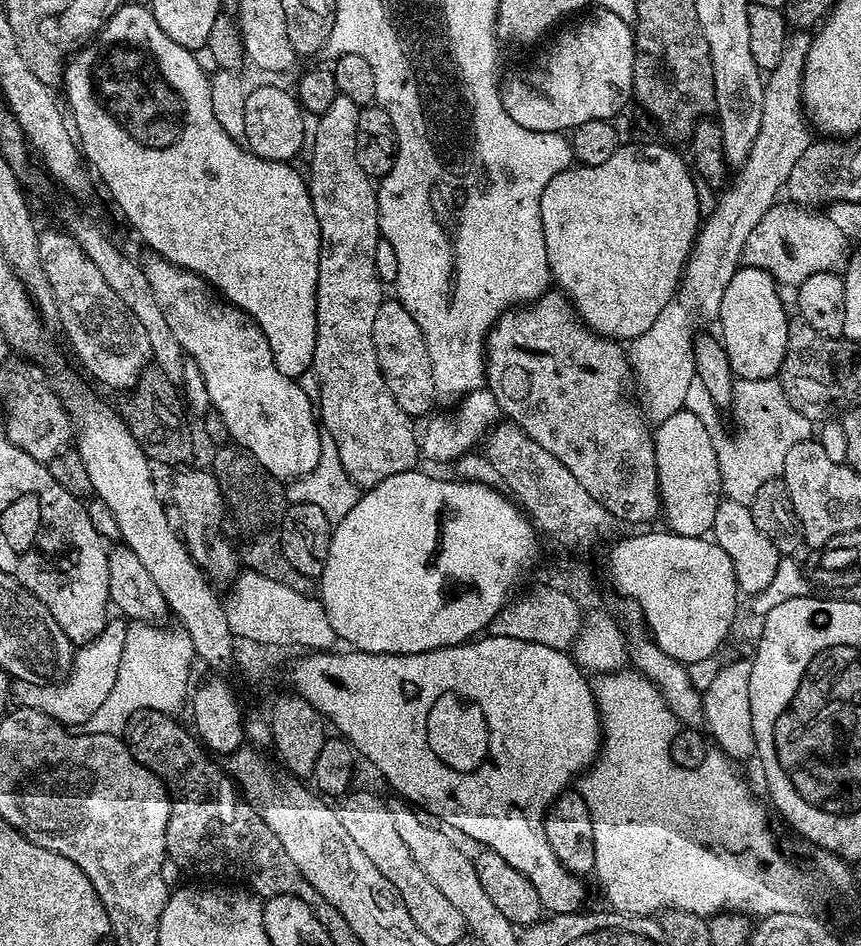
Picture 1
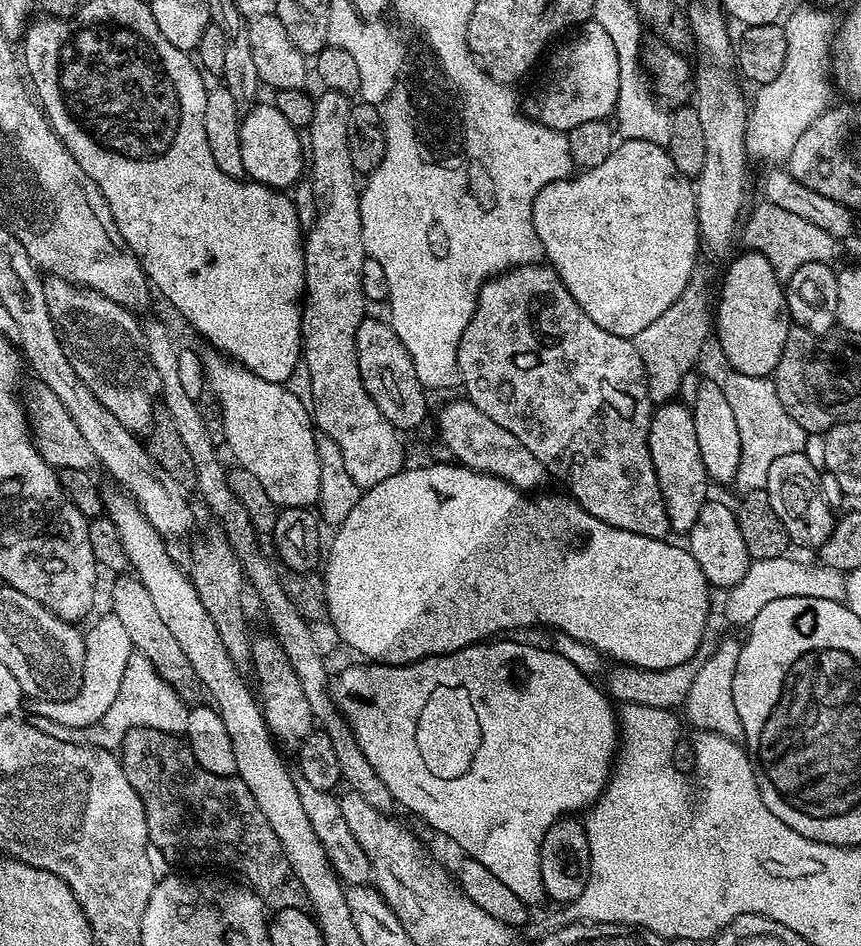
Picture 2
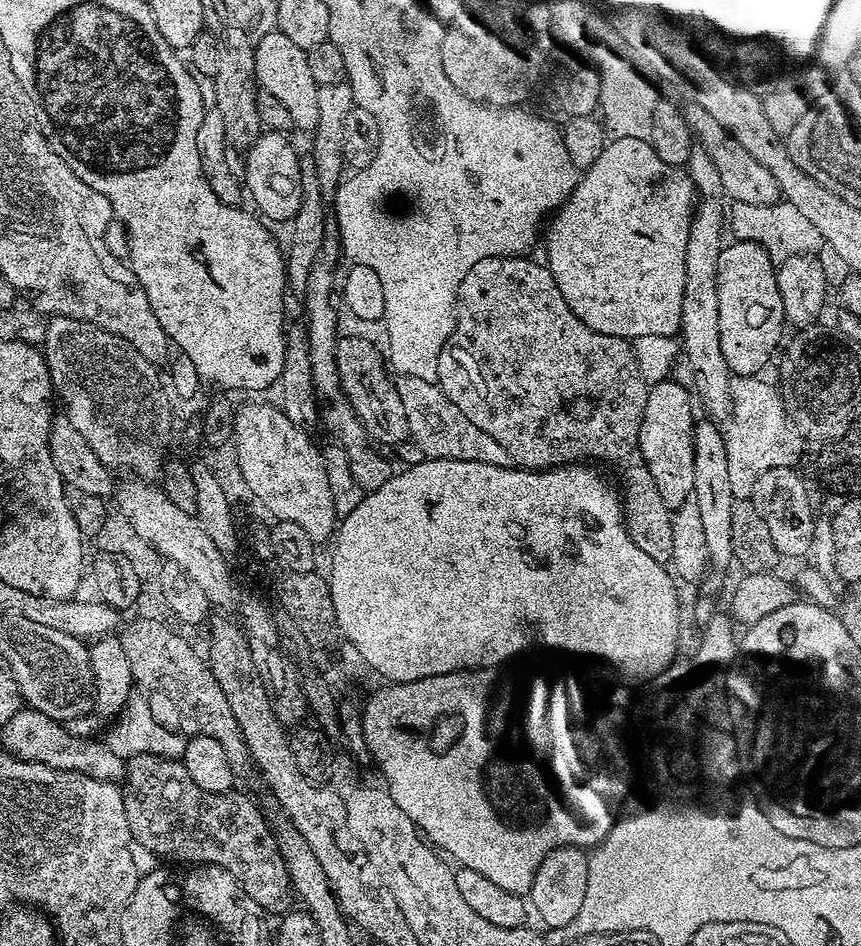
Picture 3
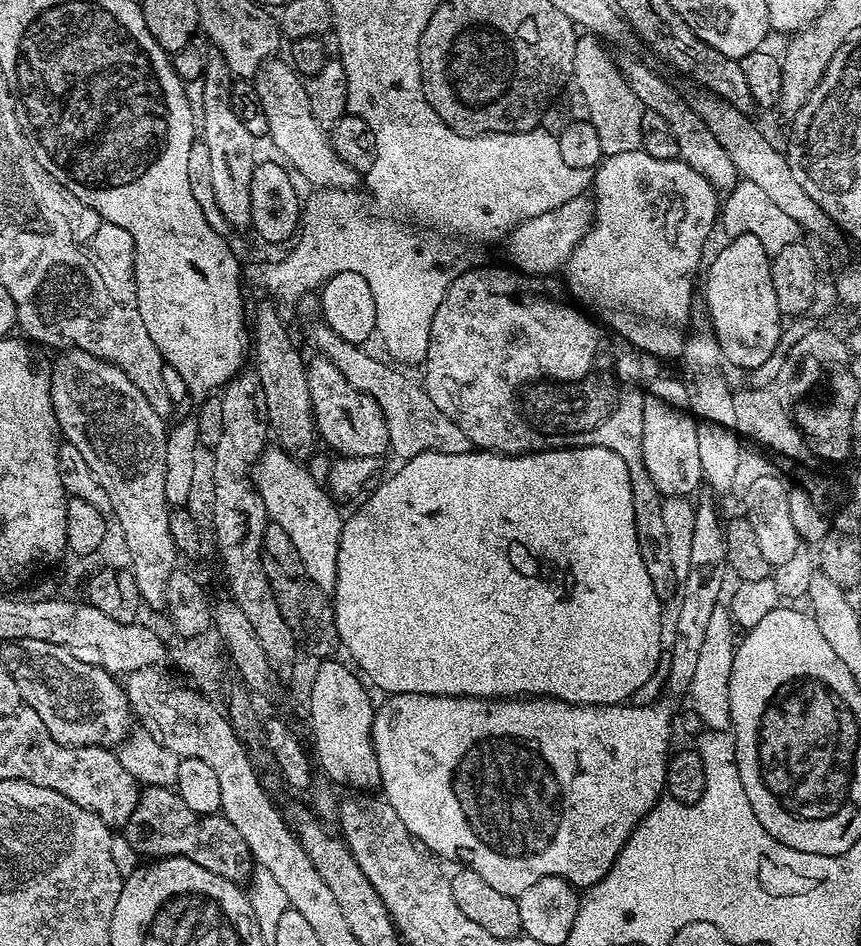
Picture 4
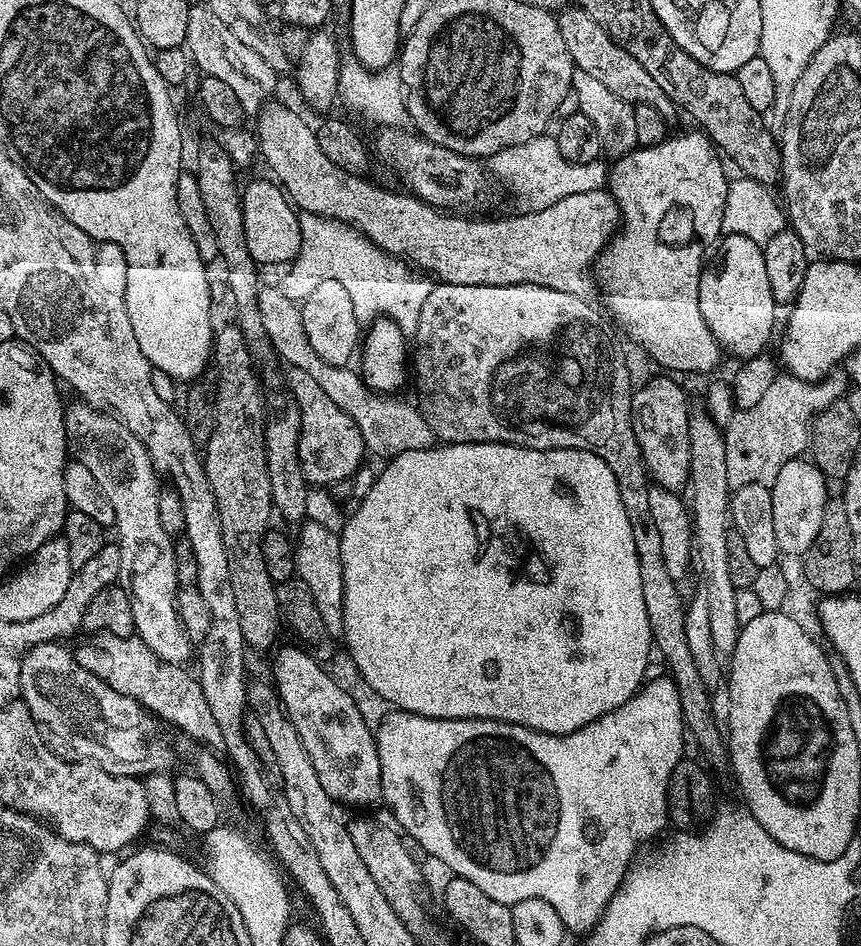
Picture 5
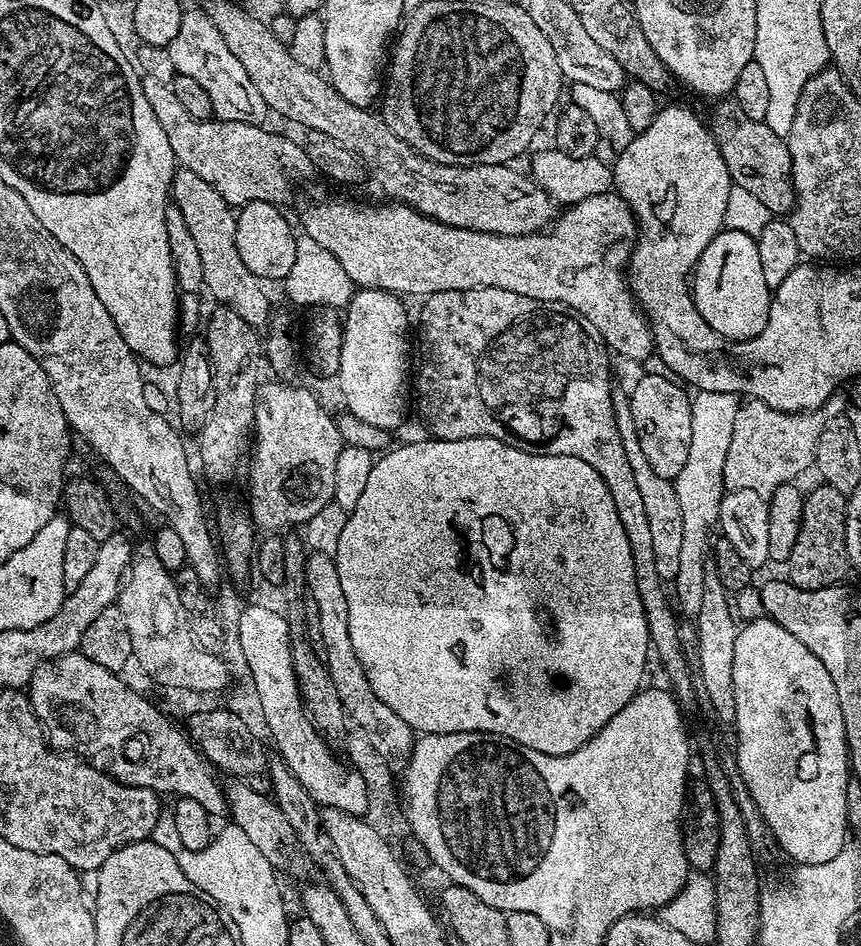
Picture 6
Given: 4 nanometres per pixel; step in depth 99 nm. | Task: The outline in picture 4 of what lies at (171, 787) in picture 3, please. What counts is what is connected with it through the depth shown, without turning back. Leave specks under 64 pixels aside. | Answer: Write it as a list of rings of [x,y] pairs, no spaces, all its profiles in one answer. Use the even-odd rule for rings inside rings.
[[[145,787],[138,798],[138,806],[134,806],[134,814],[122,826],[124,840],[140,856],[144,858],[163,858],[181,856],[190,858],[190,862],[198,862],[198,866],[206,866],[214,874],[227,880],[244,882],[248,871],[254,868],[251,853],[248,852],[242,834],[230,826],[223,814],[199,816],[186,802],[182,802],[179,792],[172,788]]]

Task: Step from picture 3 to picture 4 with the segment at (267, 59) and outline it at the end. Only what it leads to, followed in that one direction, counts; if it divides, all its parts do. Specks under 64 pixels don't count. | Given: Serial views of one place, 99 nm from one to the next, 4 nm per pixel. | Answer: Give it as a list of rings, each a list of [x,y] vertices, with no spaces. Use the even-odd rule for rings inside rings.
[[[283,59],[265,60],[256,71],[254,85],[262,113],[266,116],[267,139],[288,159],[287,167],[302,179],[309,180],[316,190],[352,190],[361,183],[361,173],[356,172],[334,150],[325,125],[314,118],[310,98],[306,98],[304,80],[291,63]]]

